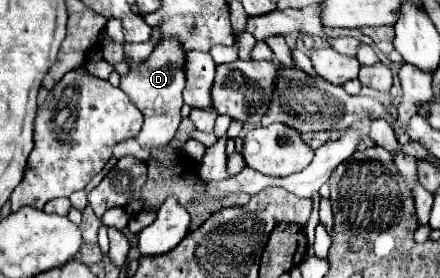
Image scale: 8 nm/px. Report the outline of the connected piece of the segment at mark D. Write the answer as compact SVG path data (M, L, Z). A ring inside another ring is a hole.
M173 37L173 39L161 39L161 43L155 47L155 51L143 61L135 63L129 57L125 61L129 63L129 73L121 77L121 89L127 93L131 103L143 113L145 123L139 131L139 135L133 141L121 141L113 147L113 157L121 159L125 155L131 155L143 163L151 159L153 149L165 149L169 141L175 137L179 123L181 123L181 107L183 99L181 93L185 89L185 57L187 49L183 43Z

